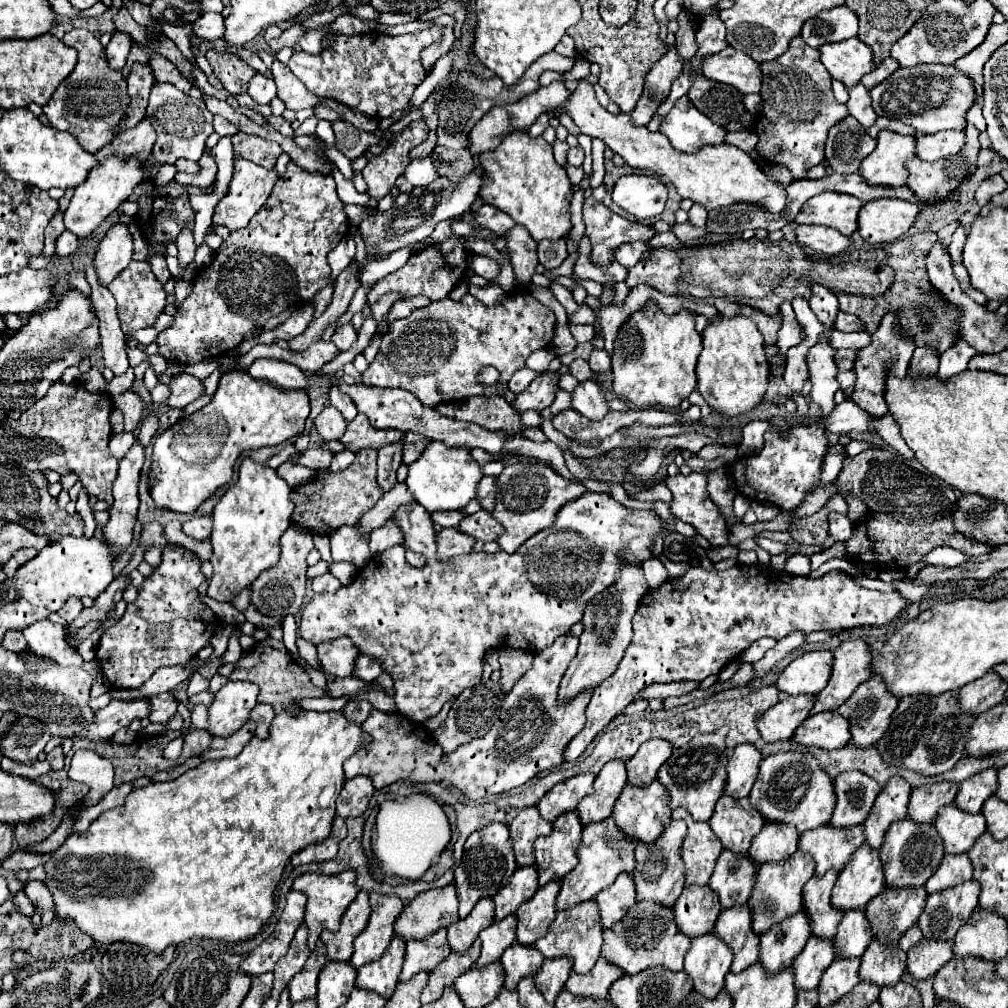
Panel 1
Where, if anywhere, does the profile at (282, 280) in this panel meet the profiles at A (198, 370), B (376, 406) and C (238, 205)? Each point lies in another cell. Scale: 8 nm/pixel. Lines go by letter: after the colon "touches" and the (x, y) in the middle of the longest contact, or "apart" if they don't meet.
A: touches (201, 360)
B: apart
C: touches (259, 209)

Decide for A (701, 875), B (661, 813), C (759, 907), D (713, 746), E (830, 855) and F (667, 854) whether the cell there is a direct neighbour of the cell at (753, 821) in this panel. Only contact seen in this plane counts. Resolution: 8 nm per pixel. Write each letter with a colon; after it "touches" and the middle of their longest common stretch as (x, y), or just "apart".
A: touches (716, 835)
B: apart
C: apart
D: touches (714, 808)
E: apart
F: apart

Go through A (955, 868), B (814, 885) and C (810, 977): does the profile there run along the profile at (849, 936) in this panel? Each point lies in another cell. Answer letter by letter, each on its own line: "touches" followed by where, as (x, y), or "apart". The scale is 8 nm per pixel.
A: apart
B: touches (838, 925)
C: touches (835, 948)

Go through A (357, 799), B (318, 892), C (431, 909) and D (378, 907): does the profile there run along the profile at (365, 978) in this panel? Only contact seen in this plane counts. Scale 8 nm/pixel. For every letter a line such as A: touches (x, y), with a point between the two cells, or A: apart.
A: apart
B: apart
C: touches (401, 936)
D: touches (380, 956)

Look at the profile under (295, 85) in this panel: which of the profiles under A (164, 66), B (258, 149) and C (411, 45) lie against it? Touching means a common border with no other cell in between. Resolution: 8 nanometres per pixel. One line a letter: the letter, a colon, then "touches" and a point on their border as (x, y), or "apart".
A: apart
B: apart
C: touches (302, 82)

